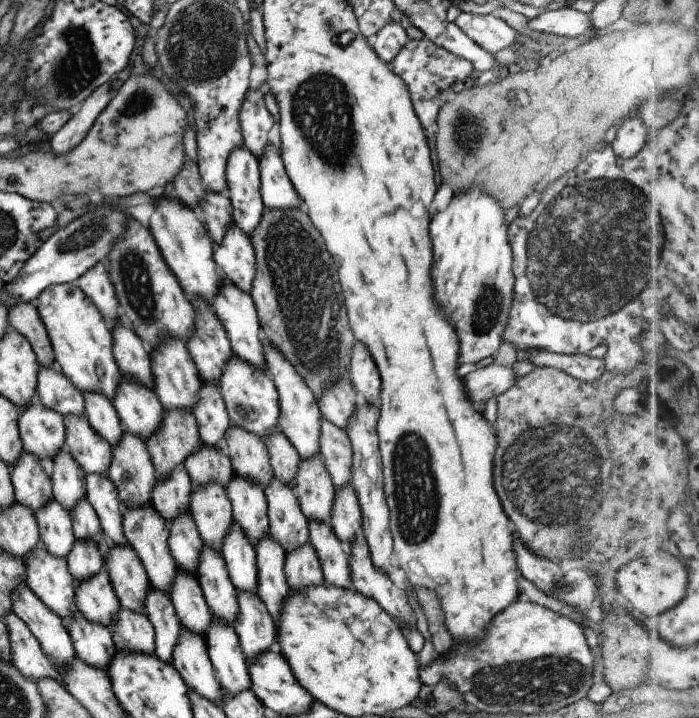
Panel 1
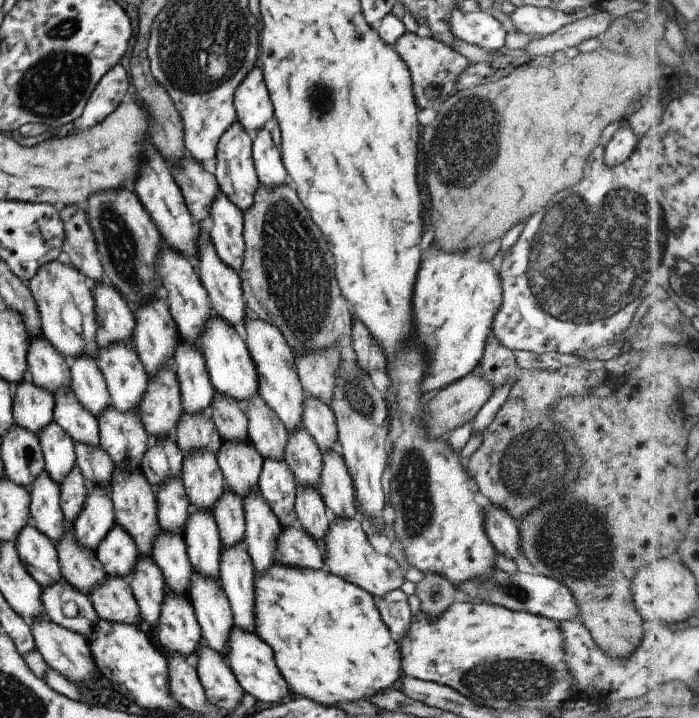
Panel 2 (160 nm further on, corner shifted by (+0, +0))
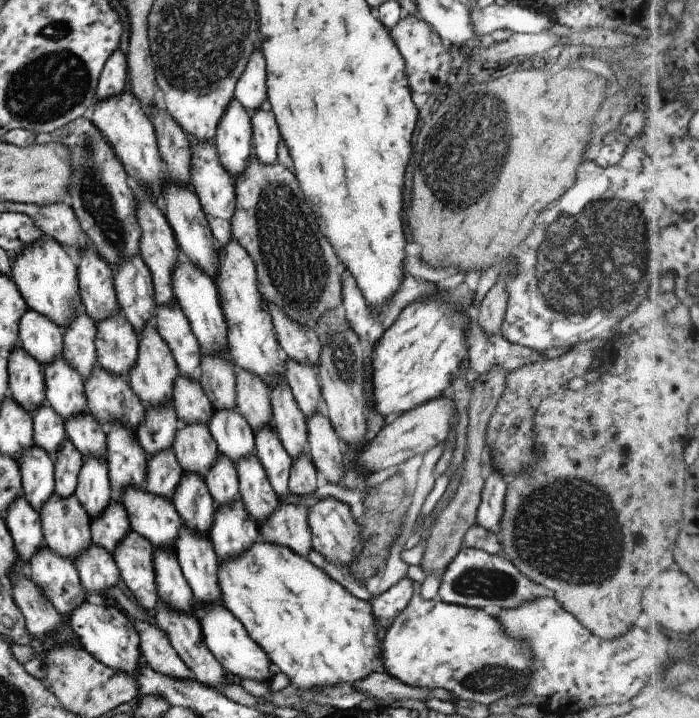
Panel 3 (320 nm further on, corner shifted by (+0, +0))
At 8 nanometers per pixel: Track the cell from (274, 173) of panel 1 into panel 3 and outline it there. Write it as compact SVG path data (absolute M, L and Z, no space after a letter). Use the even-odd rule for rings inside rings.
M257 107L249 113L252 126L252 154L262 163L270 165L277 161L276 144L280 132L273 113L268 107Z

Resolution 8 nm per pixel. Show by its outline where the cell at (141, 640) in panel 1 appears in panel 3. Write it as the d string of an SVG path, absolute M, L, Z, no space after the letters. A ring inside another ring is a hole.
M89 543L89 546L74 558L74 562L80 584L93 594L90 599L113 603L107 596L102 595L105 590L115 586L120 578L112 554L96 544Z

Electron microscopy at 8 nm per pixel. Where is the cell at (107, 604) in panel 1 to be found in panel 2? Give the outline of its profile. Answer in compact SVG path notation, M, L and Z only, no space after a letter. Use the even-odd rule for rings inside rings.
M63 518L64 531L53 542L60 568L60 576L80 593L88 596L88 590L106 575L94 552L80 545L74 535L71 521Z

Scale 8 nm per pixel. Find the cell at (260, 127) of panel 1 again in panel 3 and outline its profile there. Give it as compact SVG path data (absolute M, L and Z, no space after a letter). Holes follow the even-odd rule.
M259 47L253 49L243 72L235 81L233 97L235 97L247 112L253 112L257 107L265 107L266 72L264 56Z

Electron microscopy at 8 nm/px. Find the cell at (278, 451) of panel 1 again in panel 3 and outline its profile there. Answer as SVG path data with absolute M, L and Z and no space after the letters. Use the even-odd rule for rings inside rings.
M235 366L234 389L236 392L234 410L252 428L272 426L269 390L266 384L252 372Z

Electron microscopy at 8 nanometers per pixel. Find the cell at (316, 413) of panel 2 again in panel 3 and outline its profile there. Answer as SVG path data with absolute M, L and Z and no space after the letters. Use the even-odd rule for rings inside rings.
M287 358L284 360L283 376L305 419L312 412L322 409L320 384L315 367Z

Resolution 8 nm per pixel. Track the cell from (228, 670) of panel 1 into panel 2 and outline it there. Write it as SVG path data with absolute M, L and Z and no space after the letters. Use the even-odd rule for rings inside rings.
M191 571L188 600L193 607L203 644L225 658L226 642L233 619L230 604L218 580Z

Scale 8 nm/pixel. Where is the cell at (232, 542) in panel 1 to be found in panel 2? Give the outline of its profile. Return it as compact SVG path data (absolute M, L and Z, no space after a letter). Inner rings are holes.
M225 488L210 506L210 511L217 525L221 544L241 544L244 537L242 498Z

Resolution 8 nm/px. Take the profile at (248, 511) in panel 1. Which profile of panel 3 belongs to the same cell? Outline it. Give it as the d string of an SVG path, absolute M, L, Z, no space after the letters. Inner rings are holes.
M213 409L206 425L219 454L227 456L234 464L253 453L252 428L234 409Z

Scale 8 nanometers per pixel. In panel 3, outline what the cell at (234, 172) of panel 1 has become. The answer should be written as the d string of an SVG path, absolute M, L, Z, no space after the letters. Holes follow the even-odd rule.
M231 97L225 105L213 136L220 165L233 180L245 168L252 154L250 115L241 103Z

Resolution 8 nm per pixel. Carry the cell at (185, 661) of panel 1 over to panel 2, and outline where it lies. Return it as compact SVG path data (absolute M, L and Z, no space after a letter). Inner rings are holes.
M165 588L160 602L157 640L163 653L194 655L202 638L193 607L185 595L167 593Z

